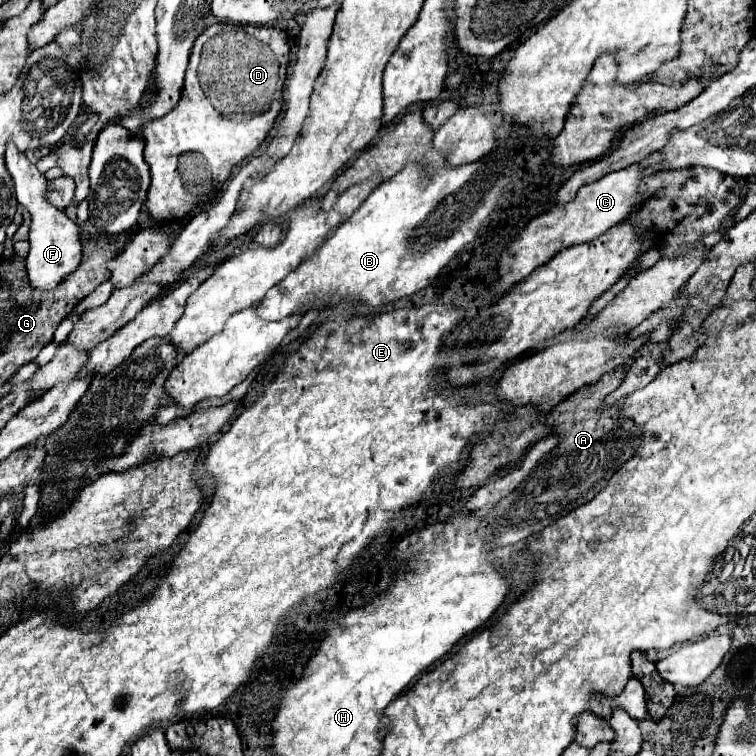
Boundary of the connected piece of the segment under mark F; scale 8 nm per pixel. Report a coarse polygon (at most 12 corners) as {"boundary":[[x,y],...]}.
{"boundary":[[7,143],[5,167],[31,213],[27,273],[53,289],[81,261],[79,227],[45,175]]}

